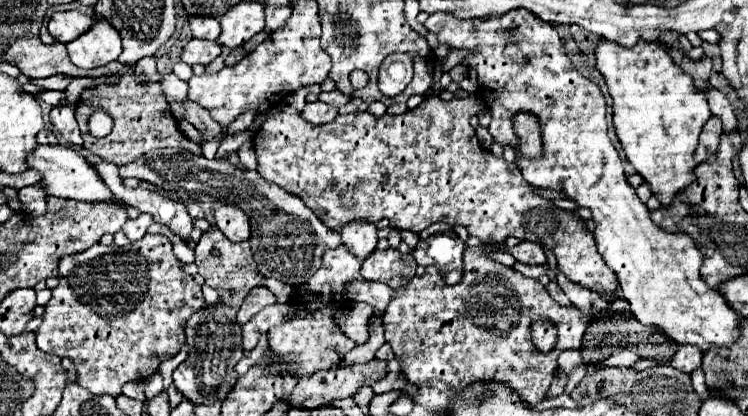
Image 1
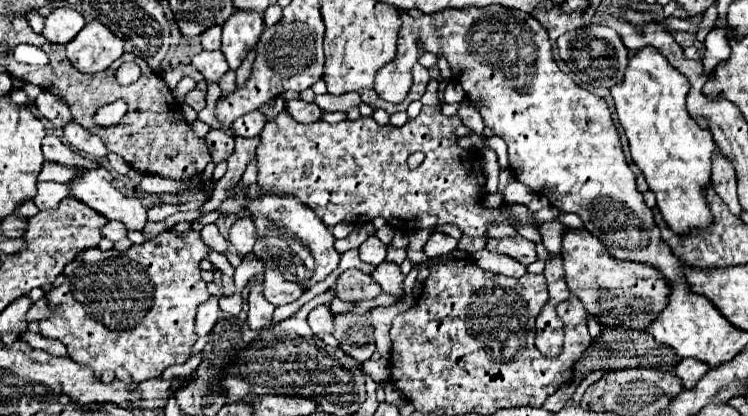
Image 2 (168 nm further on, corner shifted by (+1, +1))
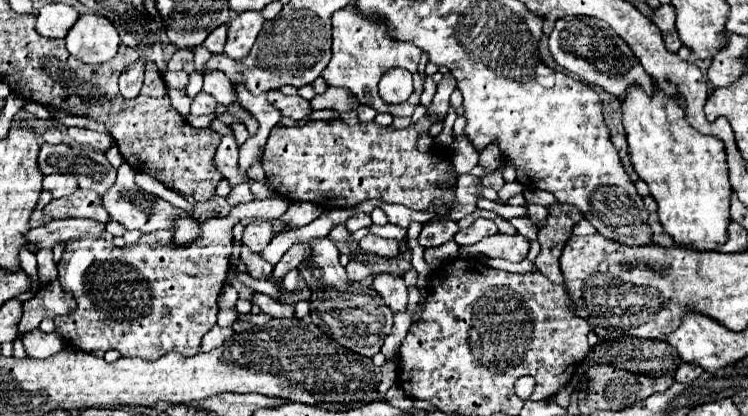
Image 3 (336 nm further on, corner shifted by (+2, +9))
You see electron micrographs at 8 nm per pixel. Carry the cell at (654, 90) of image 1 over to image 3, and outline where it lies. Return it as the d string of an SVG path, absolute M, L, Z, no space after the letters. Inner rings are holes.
M632 84L622 98L622 124L626 128L630 162L636 174L650 186L650 194L658 202L658 216L664 230L676 244L694 246L696 250L714 250L726 242L726 224L730 222L730 182L726 176L724 144L716 136L706 136L694 130L684 114L684 98L668 96L654 84L654 96L648 96L640 86Z

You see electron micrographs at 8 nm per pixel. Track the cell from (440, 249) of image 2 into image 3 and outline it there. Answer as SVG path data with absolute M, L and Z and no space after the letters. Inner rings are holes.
M438 218L428 222L422 232L420 232L420 246L424 248L432 248L432 246L442 246L446 242L450 242L454 238L454 234L458 232L458 224L446 218Z

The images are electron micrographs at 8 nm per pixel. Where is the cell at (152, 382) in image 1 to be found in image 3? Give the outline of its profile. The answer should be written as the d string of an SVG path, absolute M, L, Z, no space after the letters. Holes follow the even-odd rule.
M214 326L210 332L204 334L202 338L202 348L200 352L208 352L220 344L224 344L224 340L232 334L232 328L220 328L220 326Z

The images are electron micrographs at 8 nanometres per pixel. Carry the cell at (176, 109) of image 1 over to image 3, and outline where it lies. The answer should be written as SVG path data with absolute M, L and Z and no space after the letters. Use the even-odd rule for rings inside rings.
M232 134L222 136L220 144L216 148L214 166L224 178L228 178L230 184L238 184L238 182L246 180L246 174L236 168L236 162L238 162L238 144L236 144L234 136Z

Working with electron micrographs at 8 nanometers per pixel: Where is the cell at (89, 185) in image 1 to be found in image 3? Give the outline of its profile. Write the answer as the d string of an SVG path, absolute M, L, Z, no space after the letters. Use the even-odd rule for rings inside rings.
M122 162L122 166L116 170L116 182L112 184L110 190L106 190L102 194L102 204L108 210L110 218L116 220L116 222L120 222L128 230L142 230L144 234L154 232L158 228L172 228L174 220L182 220L182 224L178 224L178 228L174 232L176 244L188 244L190 240L194 240L194 236L196 236L196 224L190 224L190 220L194 220L194 216L190 216L190 212L186 212L182 208L176 208L176 206L168 204L166 200L162 200L158 196L152 196L152 194L140 190L134 184L134 174L136 174L134 168L130 168L130 164Z

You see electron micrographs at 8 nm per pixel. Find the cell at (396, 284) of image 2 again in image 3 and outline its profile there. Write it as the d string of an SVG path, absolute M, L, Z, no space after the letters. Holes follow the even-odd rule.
M382 272L382 274L376 274L374 278L374 290L382 296L382 300L386 302L386 306L392 310L392 312L402 312L406 310L406 298L408 298L408 290L406 290L406 284L400 276L392 276L388 272Z

